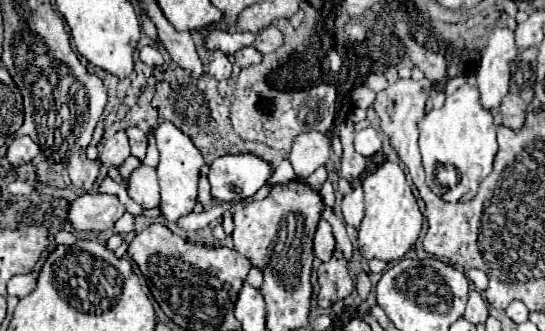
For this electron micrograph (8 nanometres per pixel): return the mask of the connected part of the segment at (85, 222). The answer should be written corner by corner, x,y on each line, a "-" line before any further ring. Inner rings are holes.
83,193
75,197
67,207
55,205
49,209
49,217
71,223
77,231
107,231
113,229
115,217
119,219
125,213
125,207
115,195
101,193

